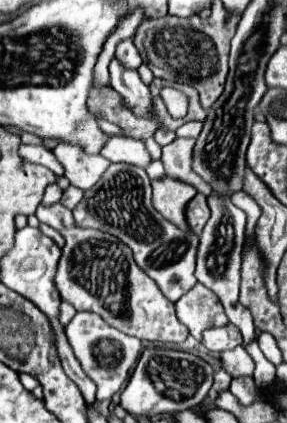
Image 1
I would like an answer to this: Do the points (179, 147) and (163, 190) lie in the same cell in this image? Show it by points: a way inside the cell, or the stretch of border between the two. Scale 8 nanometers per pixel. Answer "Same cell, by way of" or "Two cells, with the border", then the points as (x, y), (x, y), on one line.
Two cells, with the border (167, 176), (175, 180), (180, 180), (182, 183), (187, 183), (192, 187), (195, 187), (197, 193)

